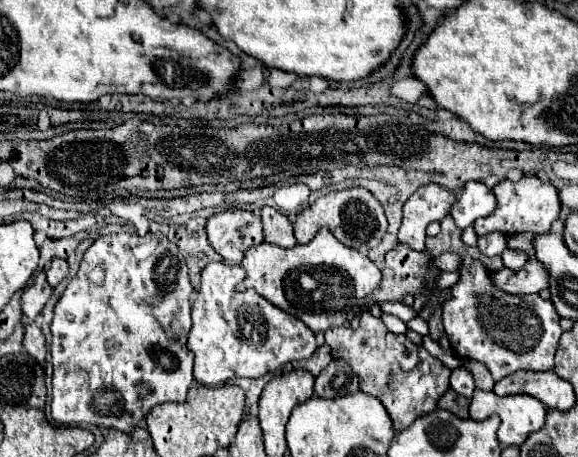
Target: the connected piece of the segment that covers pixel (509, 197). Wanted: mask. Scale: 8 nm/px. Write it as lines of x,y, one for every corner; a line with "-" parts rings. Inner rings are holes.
522,176
518,182
508,180
508,178
500,180
492,188
492,192
496,196
496,210
490,216
478,218
474,222
474,230
478,236
486,236
490,232
502,232
506,236
520,234
520,232
546,234
550,230
550,224
560,214
558,190
550,182
542,182
536,176

